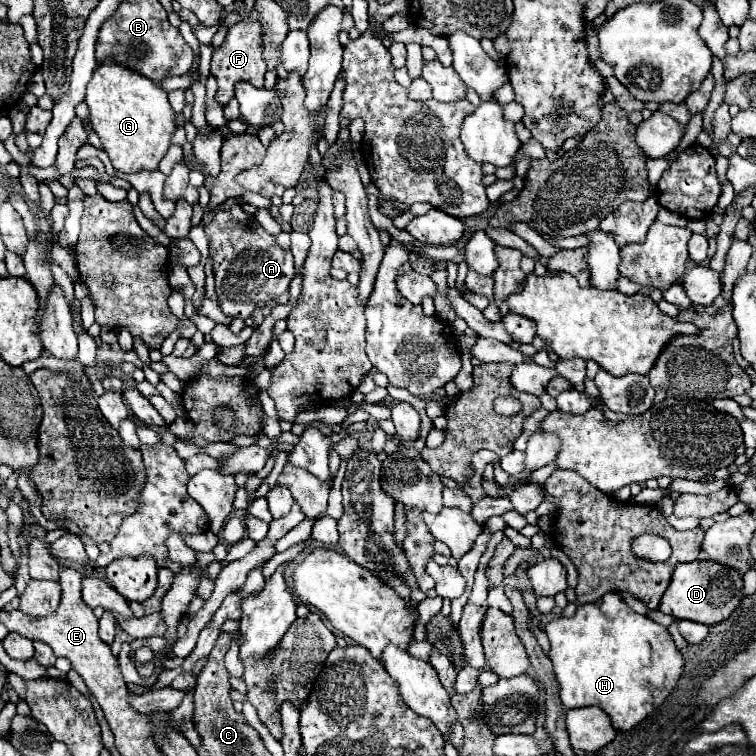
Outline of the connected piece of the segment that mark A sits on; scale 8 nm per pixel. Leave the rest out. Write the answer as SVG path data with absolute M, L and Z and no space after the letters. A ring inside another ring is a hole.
M238 204L218 212L213 222L205 224L205 232L209 236L209 256L215 266L219 306L227 316L245 320L251 316L259 302L271 302L289 288L289 282L293 280L295 274L293 254L291 250L281 248L277 244L277 238L267 234L263 228L246 228L252 223L252 216L244 212ZM213 222L232 224L215 226ZM236 225L245 228L226 228Z

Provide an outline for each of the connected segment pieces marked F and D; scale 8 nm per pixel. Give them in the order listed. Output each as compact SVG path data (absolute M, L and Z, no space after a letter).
M242 20L231 26L225 42L213 52L211 74L215 76L215 80L219 84L219 90L217 90L217 96L215 96L215 100L219 104L227 104L233 98L233 86L237 82L241 82L241 80L251 82L257 88L263 86L267 64L265 64L265 60L261 56L261 52L263 52L261 34L263 34L263 28L261 28L259 21Z
M695 560L689 564L677 564L669 588L665 590L659 610L663 614L671 614L679 620L693 620L705 626L713 626L725 622L733 610L741 604L741 574L729 566L717 564L713 560Z

